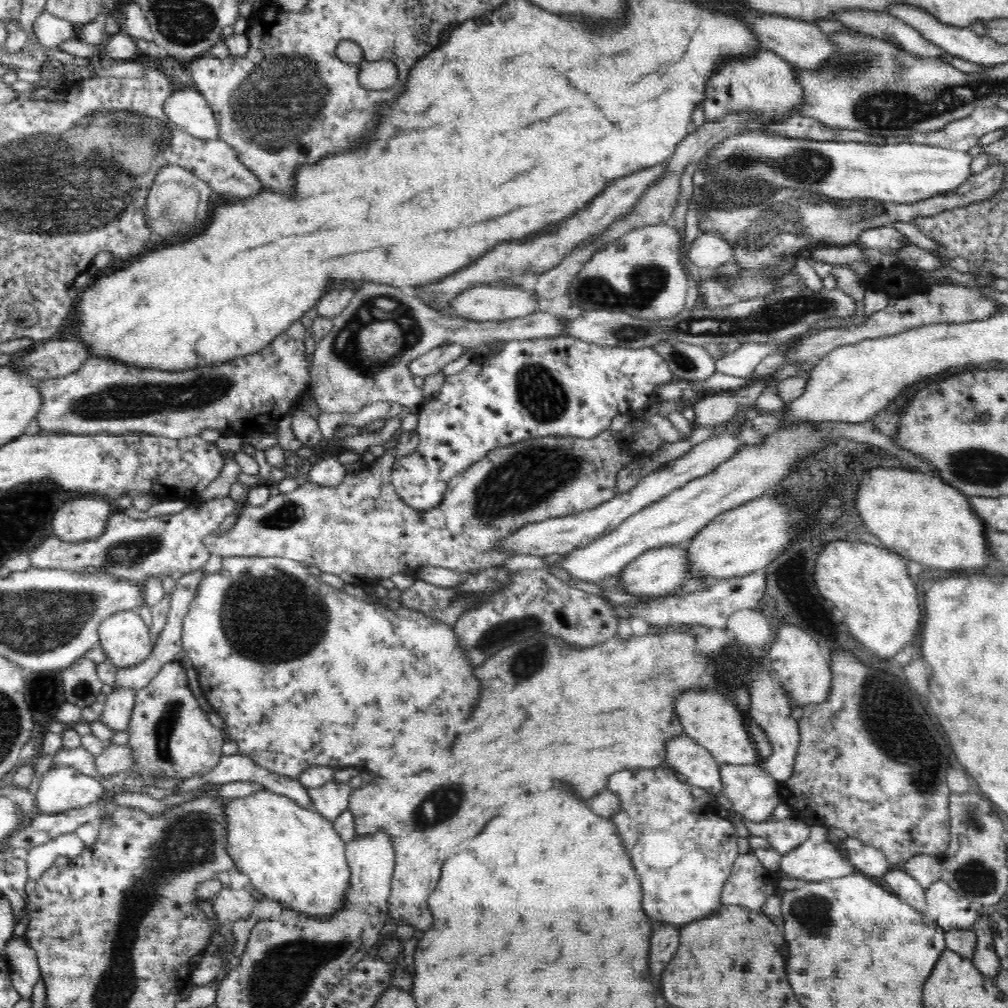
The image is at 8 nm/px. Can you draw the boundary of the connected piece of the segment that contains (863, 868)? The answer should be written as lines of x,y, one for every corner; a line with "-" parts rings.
852,837
844,839
843,842
844,844
840,844
840,852
844,852
844,859
852,864
855,872
879,879
892,867
884,852
877,848

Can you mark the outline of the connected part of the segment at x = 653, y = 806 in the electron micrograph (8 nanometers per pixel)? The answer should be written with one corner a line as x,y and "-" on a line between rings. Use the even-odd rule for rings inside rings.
670,766
656,767
654,770
624,770
624,772
616,772
610,776
608,782
608,790
614,792
620,799
620,812
611,816
611,820
615,824
619,837
623,841
624,848
627,849
628,856
636,868
636,874
640,876
640,884
644,890
644,912
652,918
652,920
664,920
666,924
688,924
688,922
697,921
714,914
721,904
721,894
724,883
732,870
732,864
739,855
738,835
734,823
722,815
717,808
701,804
691,792
691,785
678,775

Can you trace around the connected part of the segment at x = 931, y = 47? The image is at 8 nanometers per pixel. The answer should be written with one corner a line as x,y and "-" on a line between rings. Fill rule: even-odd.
840,12
840,16
836,16
836,20
842,22
842,24
846,24
846,26
850,26
851,29
864,30
868,35
872,34
872,36
876,36
876,38
884,39
904,52
908,52
910,56
918,57
918,59
938,59
964,73
980,74
986,70
986,68
996,68
996,66
970,63
960,58
952,57
952,55
936,47
936,44
932,44
932,42
924,38
924,36
917,30
914,30
912,26
904,24
902,20
898,20
898,18
894,18
894,16
884,16
884,14
876,14
876,12

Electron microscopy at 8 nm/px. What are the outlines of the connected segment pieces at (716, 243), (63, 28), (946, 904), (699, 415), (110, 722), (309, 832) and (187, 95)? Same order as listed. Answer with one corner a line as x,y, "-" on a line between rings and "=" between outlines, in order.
704,230
686,250
690,262
698,268
717,268
733,258
734,251
729,250
726,240
719,232
=
46,10
36,16
32,31
36,35
37,43
46,49
58,49
66,40
81,40
78,25
58,18
=
942,880
924,889
925,914
944,931
968,930
980,918
977,907
=
766,377
754,379
738,390
725,390
703,397
694,406
694,428
720,425
728,422
738,410
744,411
755,405
756,399
765,389
=
118,687
107,696
103,711
98,721
112,727
114,731
124,731
129,728
129,717
138,689
=
268,790
254,792
254,794
250,794
250,796
246,796
245,798
227,800
221,812
221,818
224,818
224,827
228,827
228,836
224,840
225,850
228,851
228,856
232,857
232,862
236,863
236,869
249,876
250,883
254,885
256,890
259,890
264,896
280,902
285,908
312,917
332,916
334,912
337,912
341,908
341,905
344,904
344,892
348,890
348,861
344,858
345,843
338,835
338,832
332,827
331,820
326,819
324,815
320,815
316,810
305,809
299,806
294,800
=
176,90
162,104
165,116
181,131
200,140
219,140
212,108
200,92

